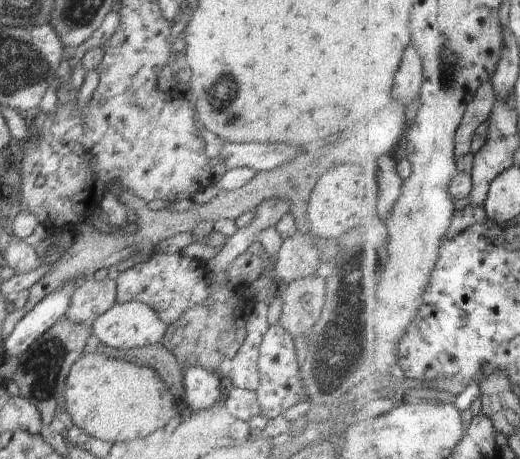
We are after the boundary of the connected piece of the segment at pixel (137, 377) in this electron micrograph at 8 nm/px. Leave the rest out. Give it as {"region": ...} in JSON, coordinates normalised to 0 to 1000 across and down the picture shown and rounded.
{"region":[[[167,765],[127,821],[123,889],[142,928],[173,952],[215,965],[277,956],[313,935],[344,895],[319,834],[285,800]]]}

